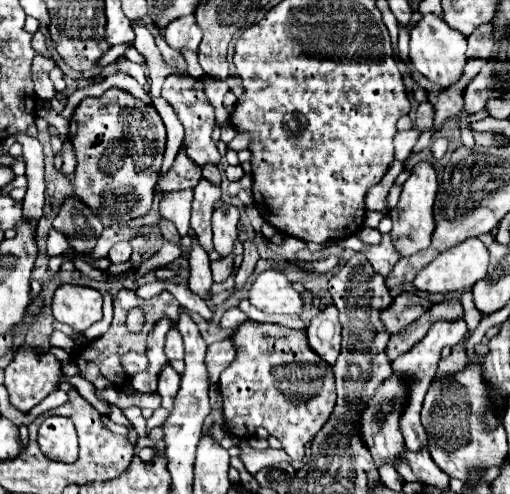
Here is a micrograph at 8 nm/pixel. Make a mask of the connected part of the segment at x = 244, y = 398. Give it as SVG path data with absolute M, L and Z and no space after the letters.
M246 320L228 338L236 348L236 358L232 364L220 374L220 390L224 396L224 418L230 434L238 438L254 436L258 426L264 426L272 436L276 436L292 458L292 462L302 462L306 442L324 426L328 420L334 402L336 402L336 386L332 366L320 360L312 348L308 348L306 330L294 330L280 324L260 324L254 320Z

